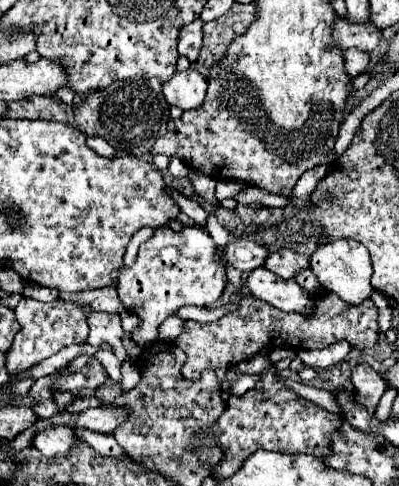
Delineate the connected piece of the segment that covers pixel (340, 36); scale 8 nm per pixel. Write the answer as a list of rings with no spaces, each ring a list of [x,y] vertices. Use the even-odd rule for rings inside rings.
[[[337,18],[333,36],[335,36],[337,48],[341,48],[341,50],[361,48],[365,52],[371,52],[381,40],[381,30],[377,26],[373,26],[371,22],[351,24],[351,22],[343,20],[343,18]]]

